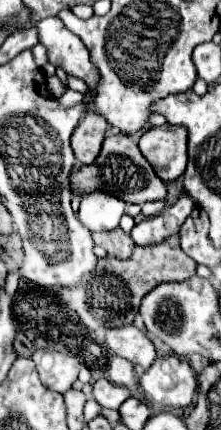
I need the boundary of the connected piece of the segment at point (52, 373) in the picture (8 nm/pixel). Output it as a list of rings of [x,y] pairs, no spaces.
[[[40,349],[32,355],[32,359],[38,367],[40,381],[52,391],[66,393],[78,379],[78,359],[72,355]]]

